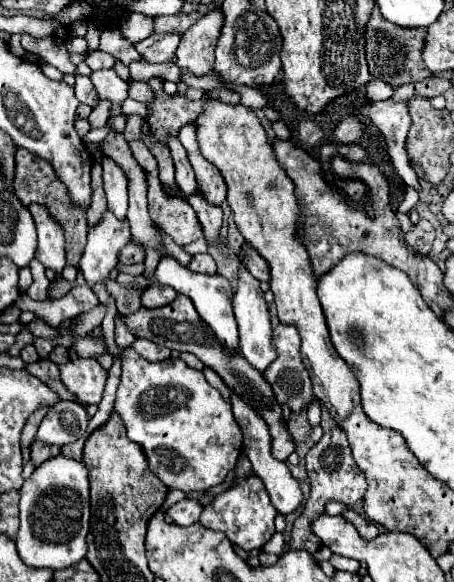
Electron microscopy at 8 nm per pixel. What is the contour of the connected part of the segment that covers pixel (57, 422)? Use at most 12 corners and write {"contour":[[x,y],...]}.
{"contour":[[60,401],[42,419],[36,437],[68,445],[84,435],[88,413]]}

